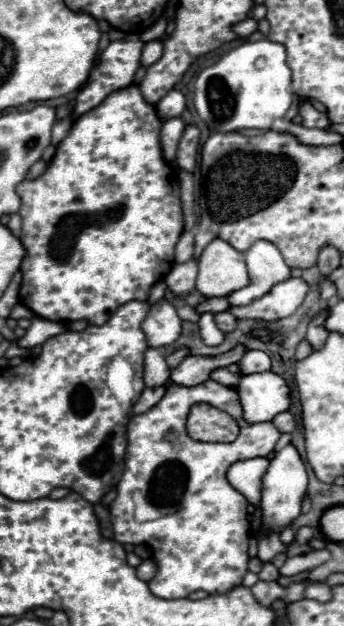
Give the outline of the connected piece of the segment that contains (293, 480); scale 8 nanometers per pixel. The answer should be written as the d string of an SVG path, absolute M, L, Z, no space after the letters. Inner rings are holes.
M294 444L284 446L272 460L270 466L262 478L262 530L276 530L280 532L284 526L288 526L294 518L300 516L302 496L306 494L308 486L308 474L306 466L294 448Z

